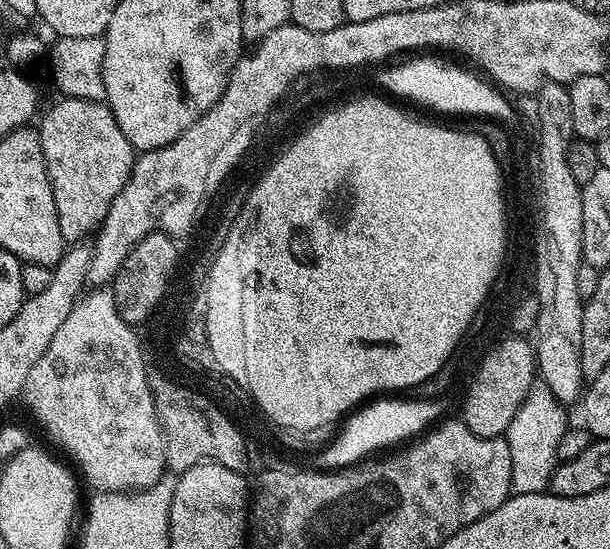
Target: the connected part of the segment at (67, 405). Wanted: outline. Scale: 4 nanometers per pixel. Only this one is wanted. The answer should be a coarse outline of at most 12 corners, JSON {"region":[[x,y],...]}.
{"region":[[108,287],[22,401],[93,490],[165,476],[149,366]]}

